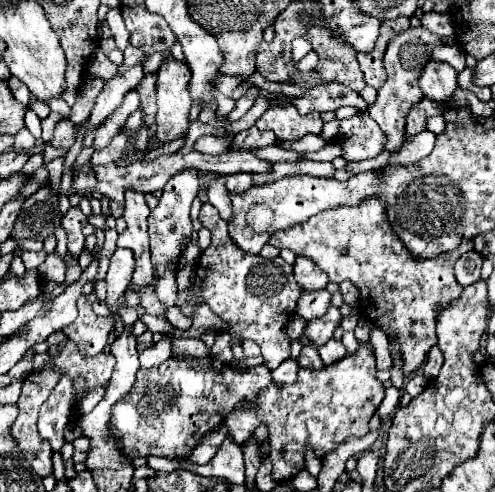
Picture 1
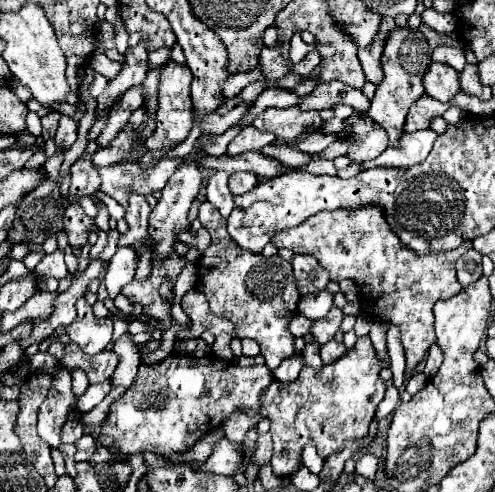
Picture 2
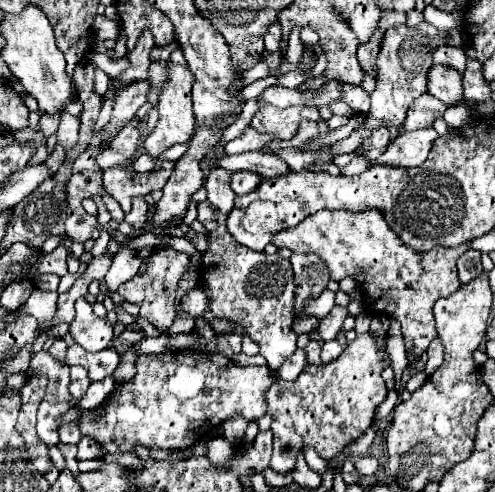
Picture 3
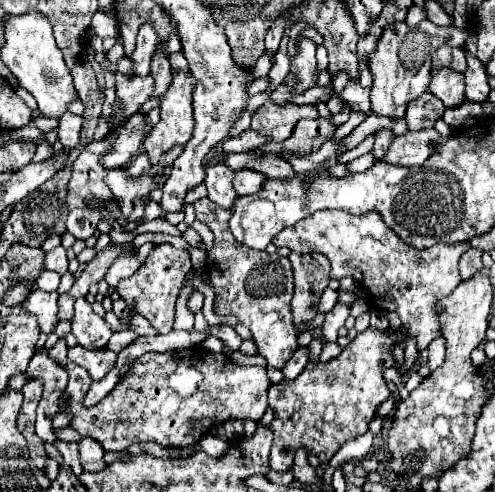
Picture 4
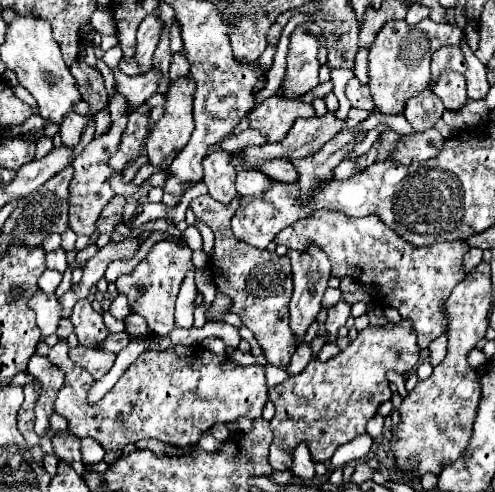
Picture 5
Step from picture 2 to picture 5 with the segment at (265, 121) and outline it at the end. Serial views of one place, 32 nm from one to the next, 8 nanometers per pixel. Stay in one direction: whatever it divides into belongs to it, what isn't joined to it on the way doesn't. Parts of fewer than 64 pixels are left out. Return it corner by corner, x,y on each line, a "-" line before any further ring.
270,96
258,104
250,114
250,128
258,130
266,142
276,142
286,136
288,128
298,116
314,116
310,104
300,100
284,100
282,96

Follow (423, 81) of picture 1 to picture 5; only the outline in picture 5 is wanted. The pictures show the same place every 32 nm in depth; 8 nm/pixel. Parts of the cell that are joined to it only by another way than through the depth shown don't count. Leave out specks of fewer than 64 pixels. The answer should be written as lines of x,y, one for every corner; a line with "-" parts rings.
444,72
440,80
432,86
432,92
444,102
446,110
452,110
452,112
458,112
468,102
466,80
458,72

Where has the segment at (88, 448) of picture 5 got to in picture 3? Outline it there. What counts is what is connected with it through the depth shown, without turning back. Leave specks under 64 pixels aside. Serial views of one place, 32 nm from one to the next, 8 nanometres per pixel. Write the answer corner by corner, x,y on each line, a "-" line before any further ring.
82,436
82,440
78,442
78,460
96,460
102,452
100,452
100,444
90,438
90,436

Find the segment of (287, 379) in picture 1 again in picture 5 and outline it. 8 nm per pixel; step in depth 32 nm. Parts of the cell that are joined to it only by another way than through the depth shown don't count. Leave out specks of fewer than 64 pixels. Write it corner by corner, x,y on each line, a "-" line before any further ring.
300,344
300,346
296,348
296,352
294,352
290,364
288,364
290,376
300,374
300,372
306,368
306,364
308,364
310,360
312,360
312,346
310,346
310,344

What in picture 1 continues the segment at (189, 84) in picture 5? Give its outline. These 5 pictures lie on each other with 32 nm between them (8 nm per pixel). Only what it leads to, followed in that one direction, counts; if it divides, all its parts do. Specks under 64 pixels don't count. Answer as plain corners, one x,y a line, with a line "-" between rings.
172,56
164,60
158,70
156,98
158,98
158,114
156,114
156,140
158,144
166,144
178,138
184,138
190,128
190,68
184,62
176,62

